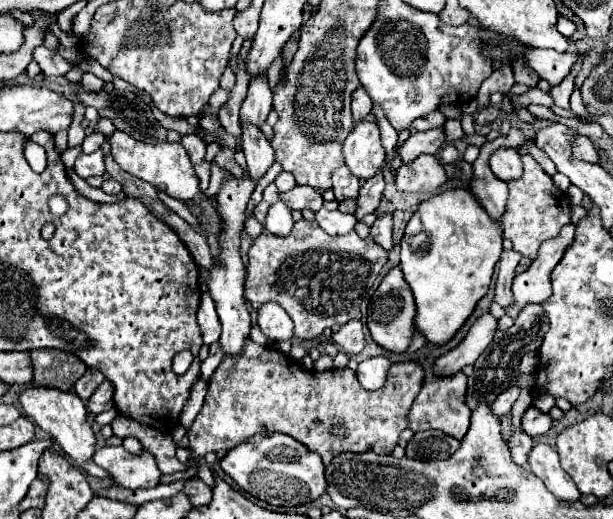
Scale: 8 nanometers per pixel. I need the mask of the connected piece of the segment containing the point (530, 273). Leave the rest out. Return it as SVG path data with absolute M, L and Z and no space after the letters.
M572 223L566 225L560 231L560 237L556 241L546 241L546 245L540 247L540 253L532 261L528 271L514 277L514 283L512 283L514 303L506 307L506 315L516 319L518 313L528 303L542 303L546 301L548 295L552 295L550 273L554 271L554 265L562 259L562 253L566 251L566 247L574 241L574 231L576 231L576 225Z

